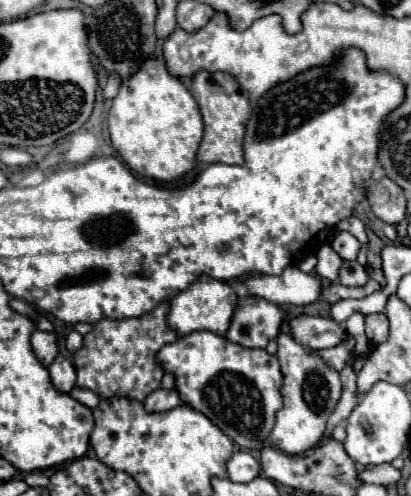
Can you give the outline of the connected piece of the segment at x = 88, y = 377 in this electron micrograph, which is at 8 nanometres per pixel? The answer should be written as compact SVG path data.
M161 303L153 311L133 317L133 319L101 319L83 337L83 347L73 355L77 369L77 387L91 389L101 399L109 397L129 397L135 401L145 401L145 397L159 389L163 369L155 355L167 343L173 343L177 335L167 327L169 305Z

